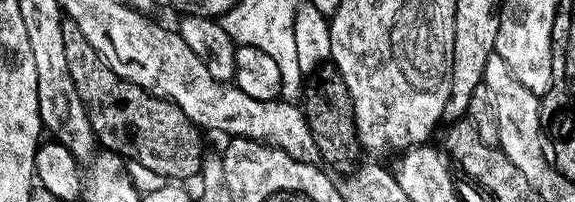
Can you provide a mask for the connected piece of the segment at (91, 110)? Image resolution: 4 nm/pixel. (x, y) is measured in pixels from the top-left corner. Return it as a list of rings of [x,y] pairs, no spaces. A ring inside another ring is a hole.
[[[67,19],[62,23],[62,47],[66,47],[66,67],[70,67],[78,99],[82,99],[90,127],[105,150],[121,155],[132,152],[142,168],[164,177],[160,179],[195,178],[199,174],[206,156],[202,133],[179,107],[118,76],[86,43],[86,35]]]

